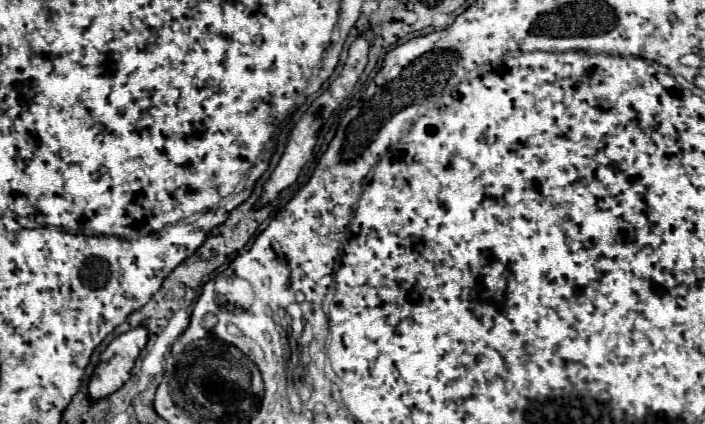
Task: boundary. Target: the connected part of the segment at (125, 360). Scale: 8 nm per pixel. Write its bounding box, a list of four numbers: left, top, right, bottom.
[88,325,148,399]

